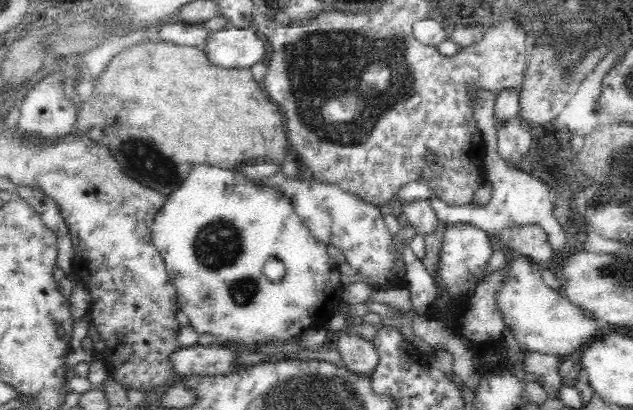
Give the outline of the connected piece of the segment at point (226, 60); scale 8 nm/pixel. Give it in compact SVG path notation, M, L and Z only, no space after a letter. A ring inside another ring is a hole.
M229 25L210 32L206 52L208 60L222 68L250 68L258 62L266 62L269 56L266 41L256 30Z

